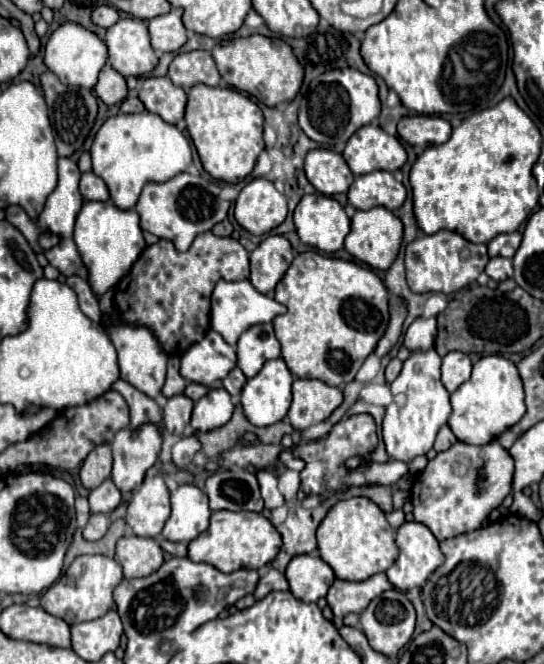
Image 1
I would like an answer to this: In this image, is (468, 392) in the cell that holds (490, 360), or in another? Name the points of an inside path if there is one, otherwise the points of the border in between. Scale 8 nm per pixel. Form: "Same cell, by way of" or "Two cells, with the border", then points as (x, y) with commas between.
Same cell, by way of (473, 395)

